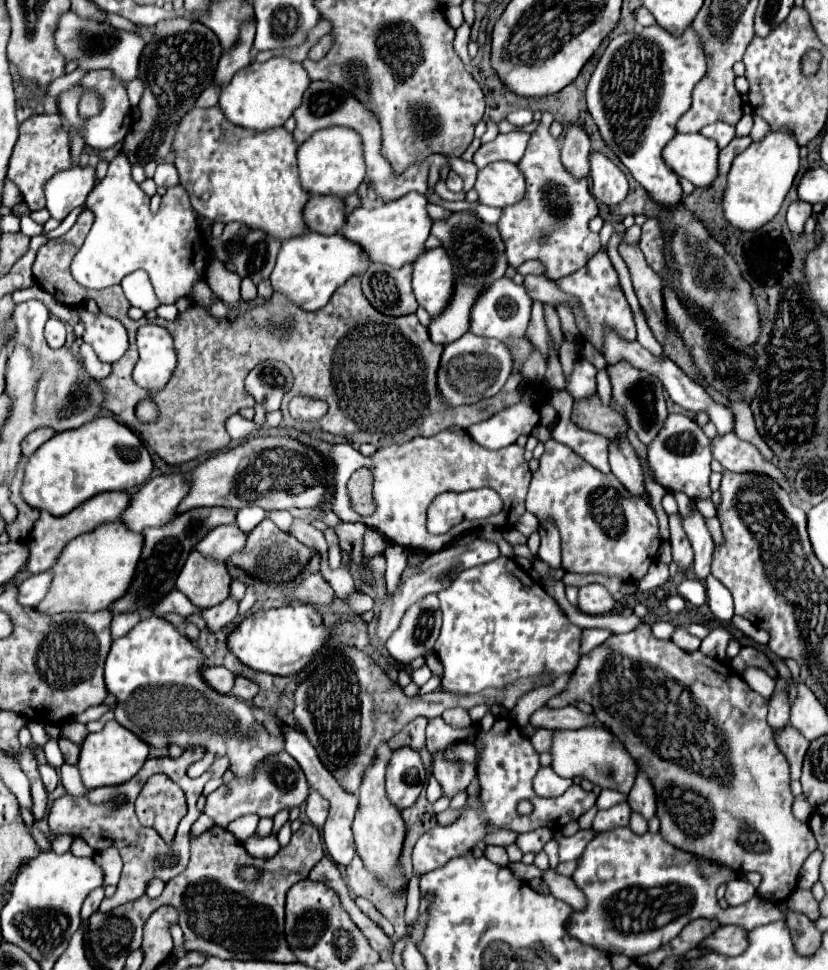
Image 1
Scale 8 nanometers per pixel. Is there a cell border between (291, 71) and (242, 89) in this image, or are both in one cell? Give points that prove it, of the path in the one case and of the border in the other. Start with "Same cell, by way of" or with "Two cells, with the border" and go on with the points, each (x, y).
Same cell, by way of (252, 86)

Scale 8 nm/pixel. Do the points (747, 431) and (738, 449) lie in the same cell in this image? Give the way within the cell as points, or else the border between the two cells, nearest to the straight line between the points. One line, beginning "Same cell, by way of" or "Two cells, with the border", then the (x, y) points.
Two cells, with the border (733, 433), (736, 434), (738, 438), (751, 442), (756, 448), (760, 449), (760, 452), (763, 453), (765, 459), (771, 460)

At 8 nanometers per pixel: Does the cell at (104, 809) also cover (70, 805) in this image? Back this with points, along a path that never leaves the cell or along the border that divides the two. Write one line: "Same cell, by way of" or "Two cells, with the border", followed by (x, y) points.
Same cell, by way of (64, 816)

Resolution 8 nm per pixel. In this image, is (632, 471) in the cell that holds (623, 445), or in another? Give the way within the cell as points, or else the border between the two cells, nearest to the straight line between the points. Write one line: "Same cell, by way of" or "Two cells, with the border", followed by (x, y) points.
Same cell, by way of (632, 463)

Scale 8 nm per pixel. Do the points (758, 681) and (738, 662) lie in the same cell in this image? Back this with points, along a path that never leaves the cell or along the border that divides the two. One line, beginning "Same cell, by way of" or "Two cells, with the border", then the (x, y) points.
Two cells, with the border (741, 675), (748, 668), (754, 667), (761, 668), (762, 670), (764, 670), (764, 672), (768, 673), (768, 676), (771, 676), (773, 679), (775, 679)

